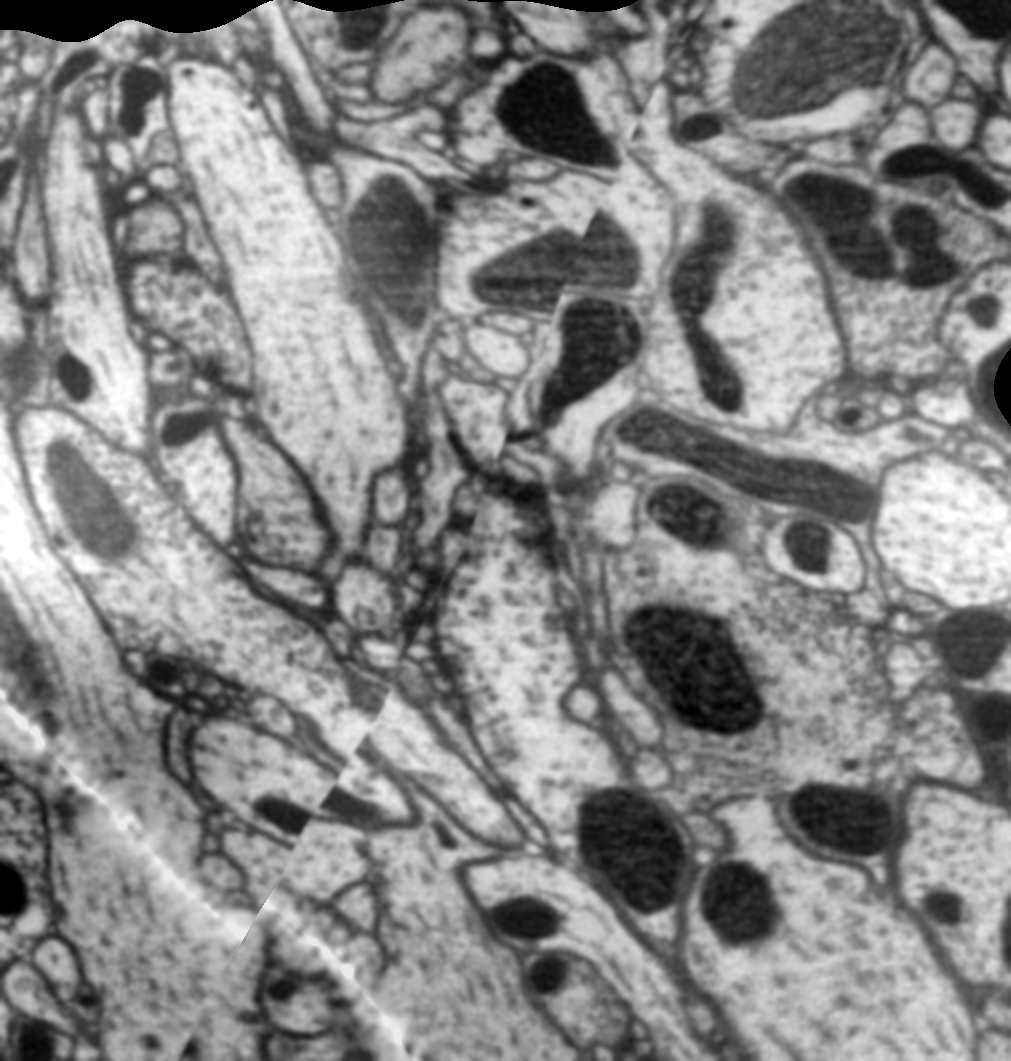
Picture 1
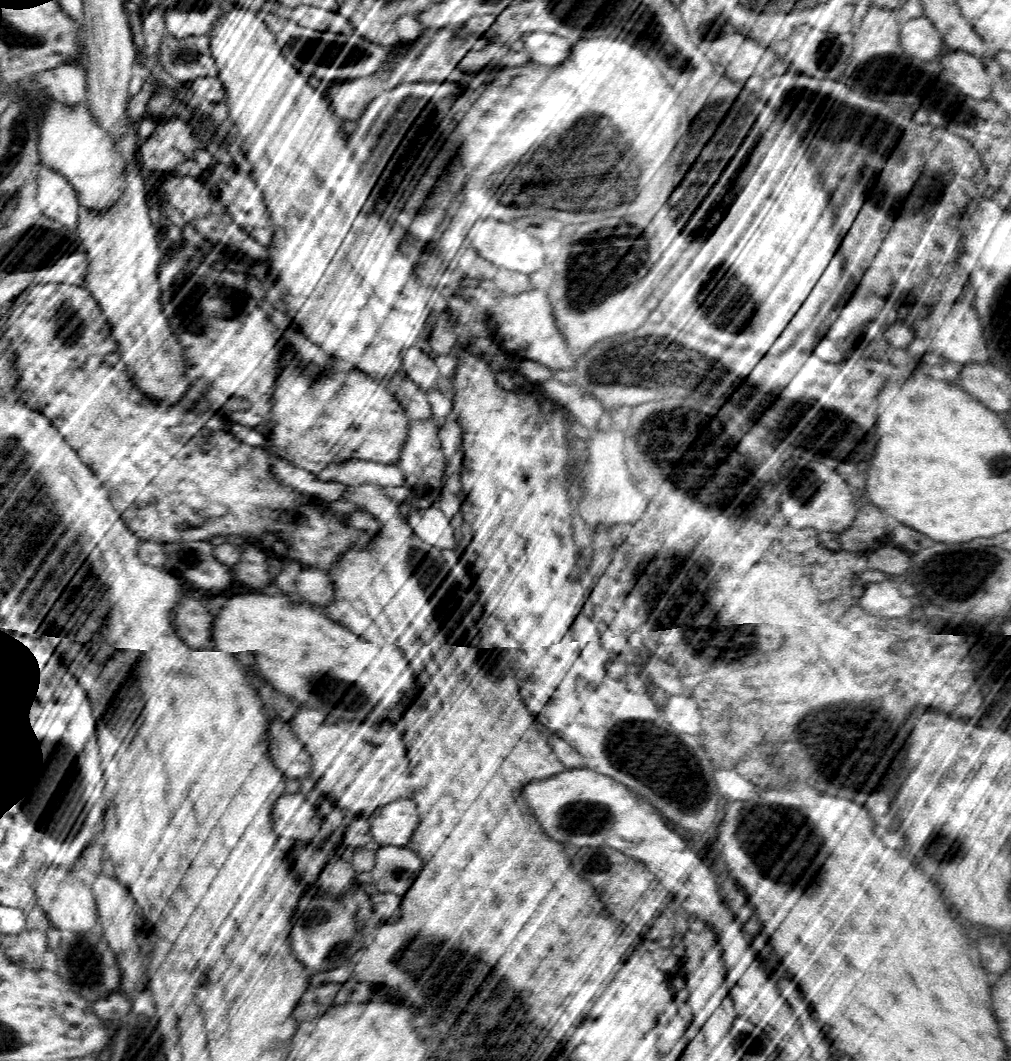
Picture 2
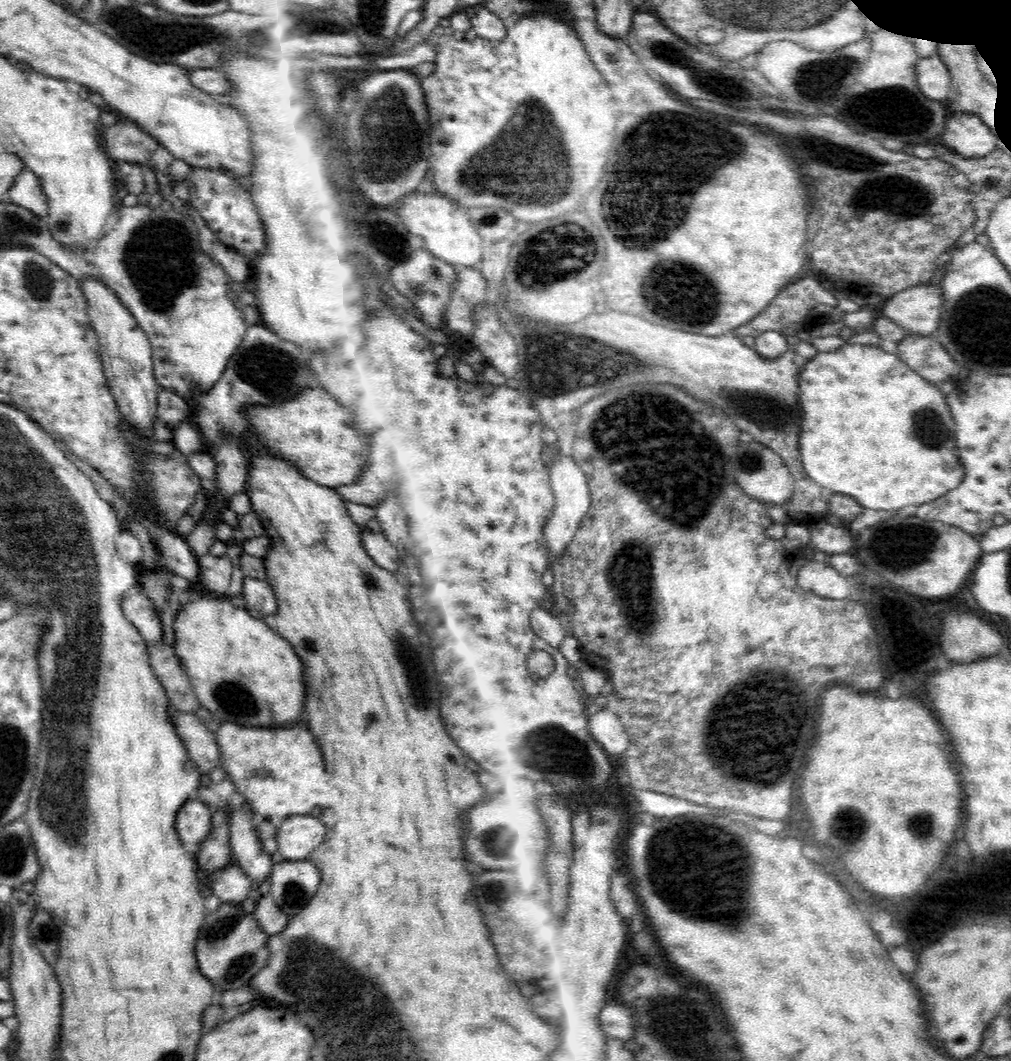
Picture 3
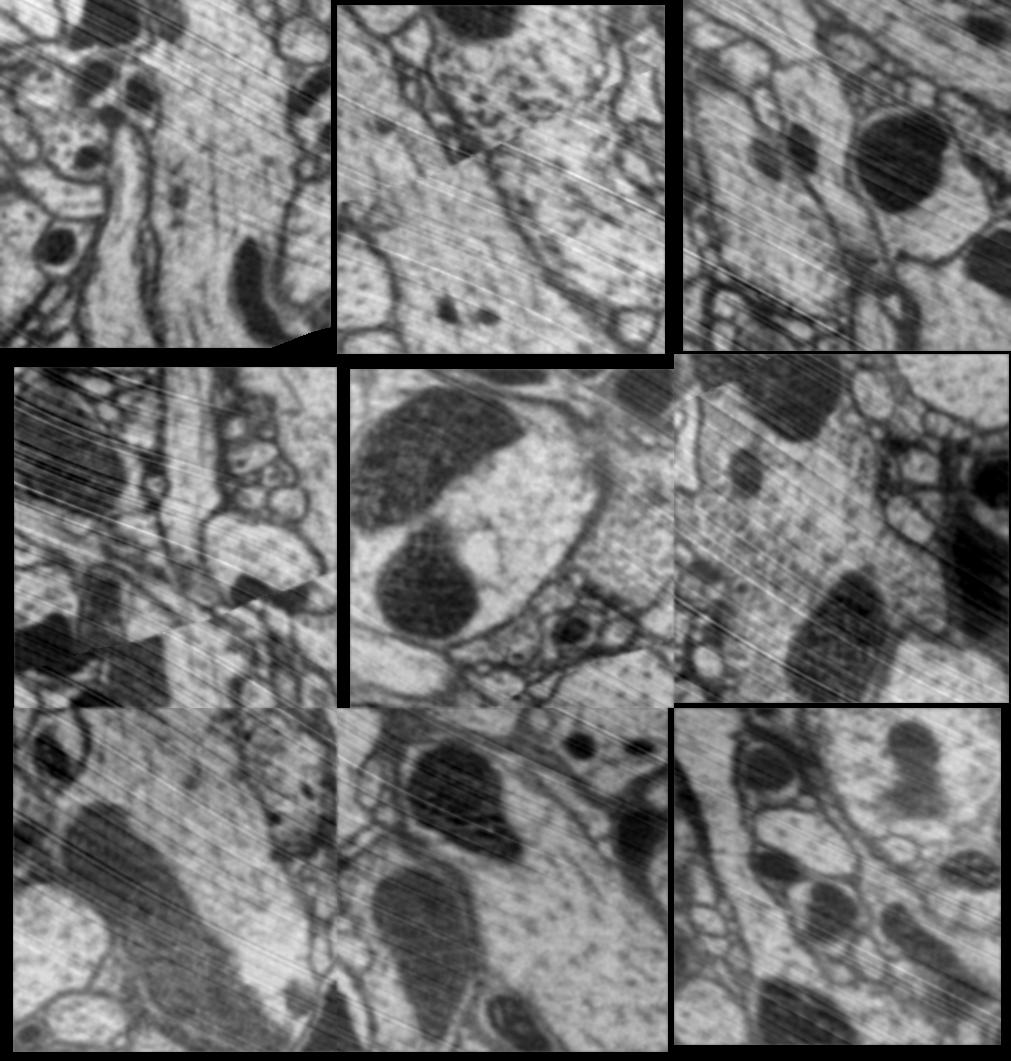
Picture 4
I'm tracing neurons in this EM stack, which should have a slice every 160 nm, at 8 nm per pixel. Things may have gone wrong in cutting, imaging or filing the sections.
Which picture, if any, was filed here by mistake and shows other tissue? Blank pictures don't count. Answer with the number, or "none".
none

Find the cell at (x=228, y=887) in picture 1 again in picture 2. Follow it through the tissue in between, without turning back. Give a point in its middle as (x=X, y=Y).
(x=289, y=755)

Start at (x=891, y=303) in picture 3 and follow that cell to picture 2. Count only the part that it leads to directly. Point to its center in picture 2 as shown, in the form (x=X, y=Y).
(x=955, y=332)

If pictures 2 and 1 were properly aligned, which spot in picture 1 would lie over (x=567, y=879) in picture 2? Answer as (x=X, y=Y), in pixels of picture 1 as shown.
(x=528, y=978)

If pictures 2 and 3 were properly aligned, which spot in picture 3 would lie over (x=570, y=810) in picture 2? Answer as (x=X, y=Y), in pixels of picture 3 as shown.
(x=472, y=842)

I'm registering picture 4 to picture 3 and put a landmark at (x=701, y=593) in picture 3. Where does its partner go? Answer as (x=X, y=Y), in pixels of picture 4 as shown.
(x=802, y=525)

